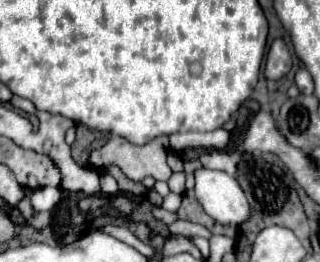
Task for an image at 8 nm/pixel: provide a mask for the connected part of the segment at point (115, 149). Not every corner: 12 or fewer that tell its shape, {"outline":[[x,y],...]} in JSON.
{"outline":[[115,135],[89,167],[117,165],[133,181],[167,181],[167,135],[141,147]]}

